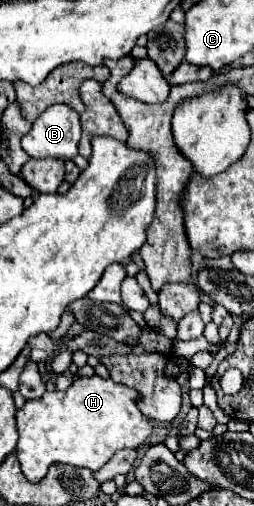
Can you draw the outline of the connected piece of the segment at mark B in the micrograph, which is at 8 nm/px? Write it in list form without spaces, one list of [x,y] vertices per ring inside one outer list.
[[[56,104],[34,120],[30,132],[22,138],[22,148],[32,158],[72,160],[78,154],[78,142],[80,116],[72,108]]]

